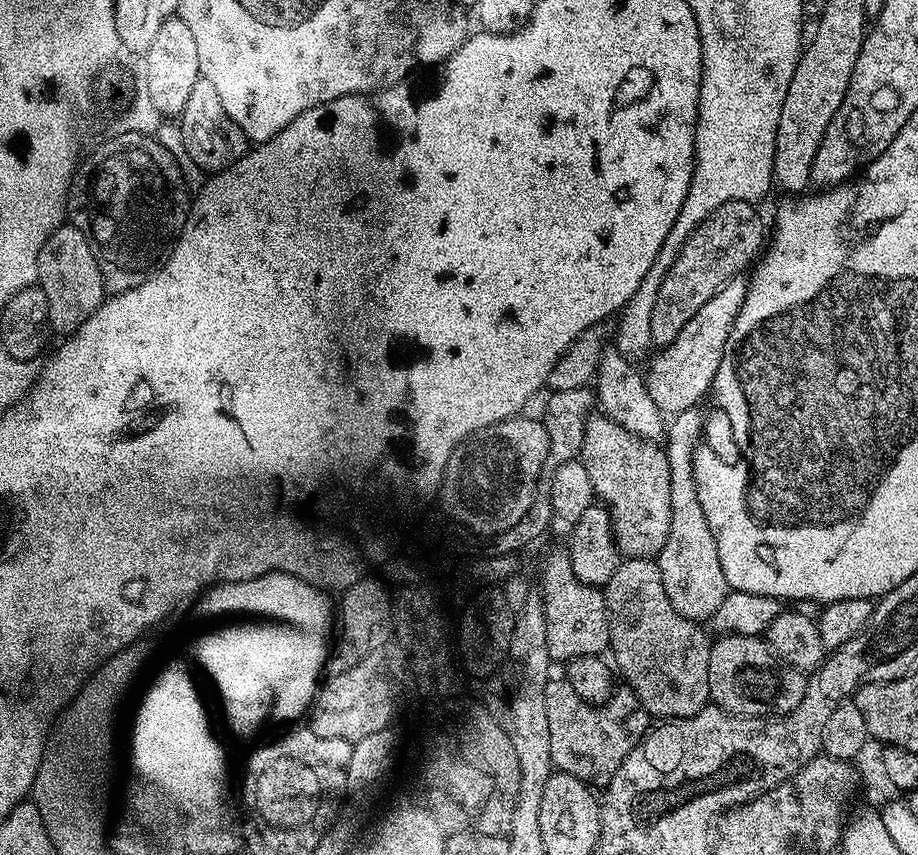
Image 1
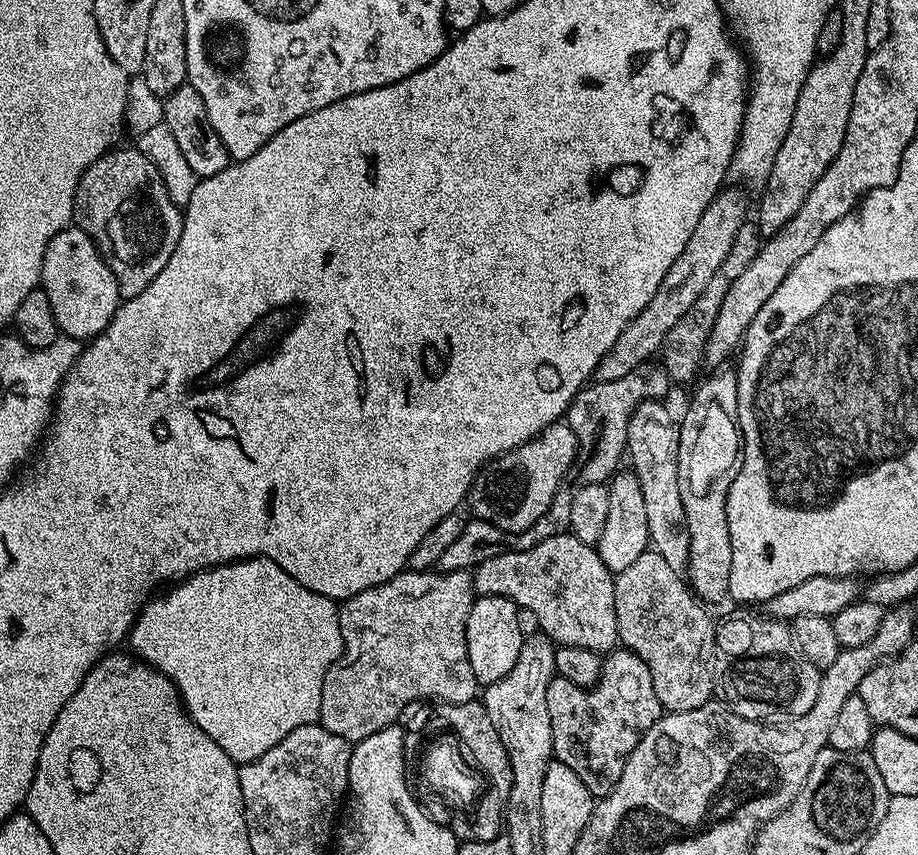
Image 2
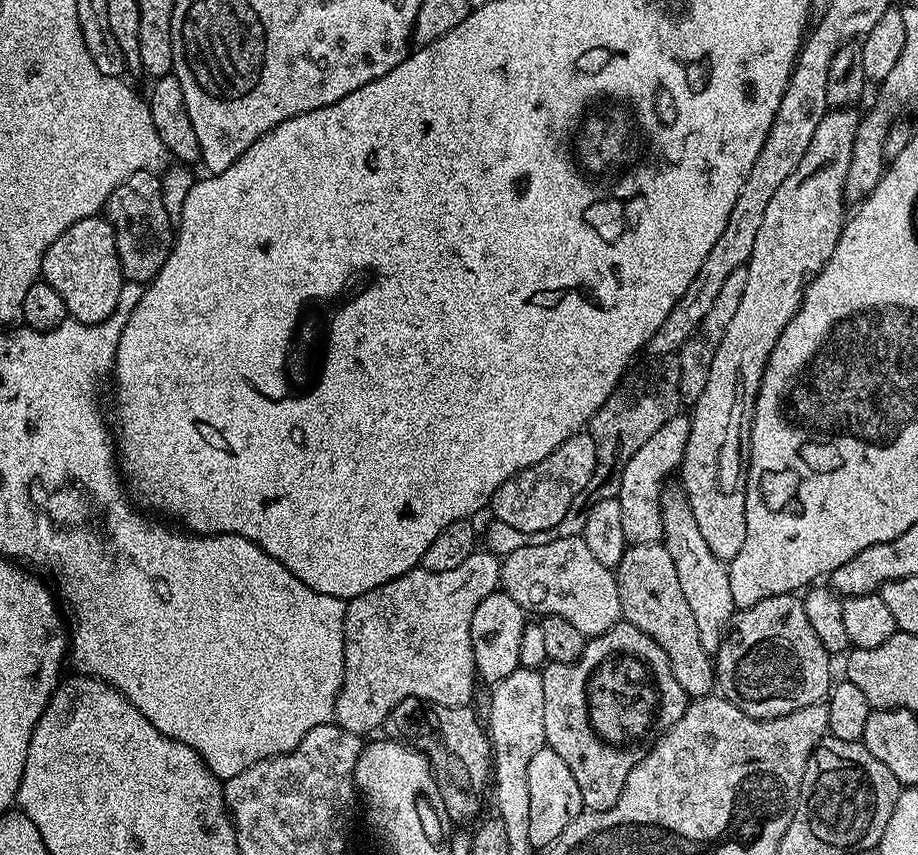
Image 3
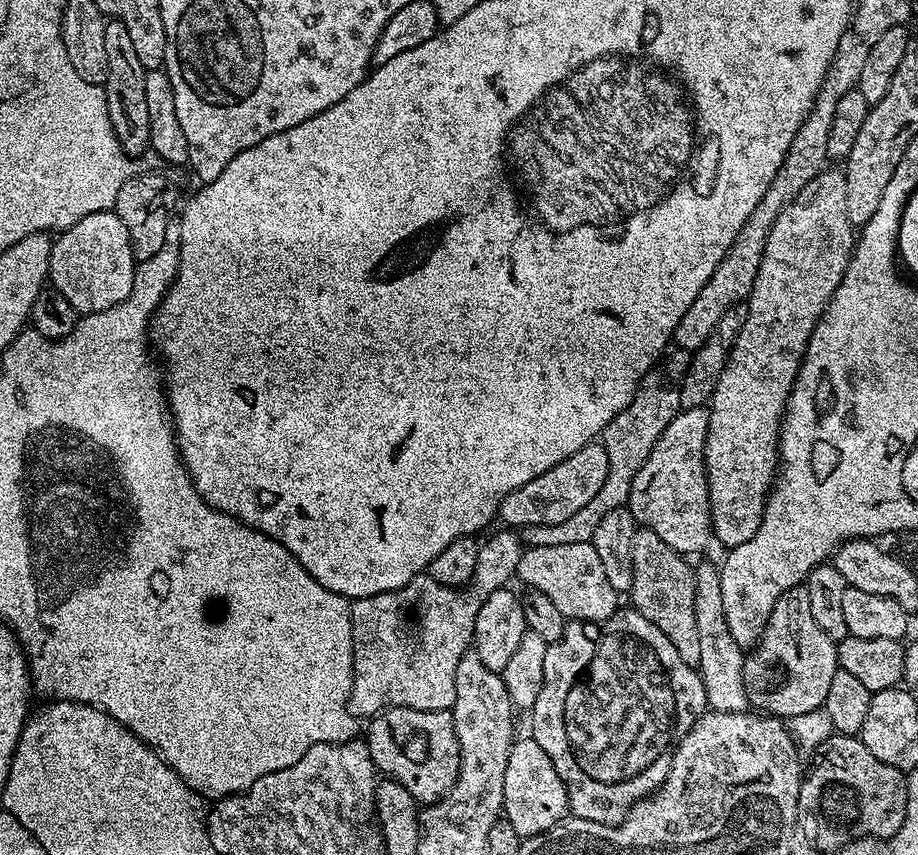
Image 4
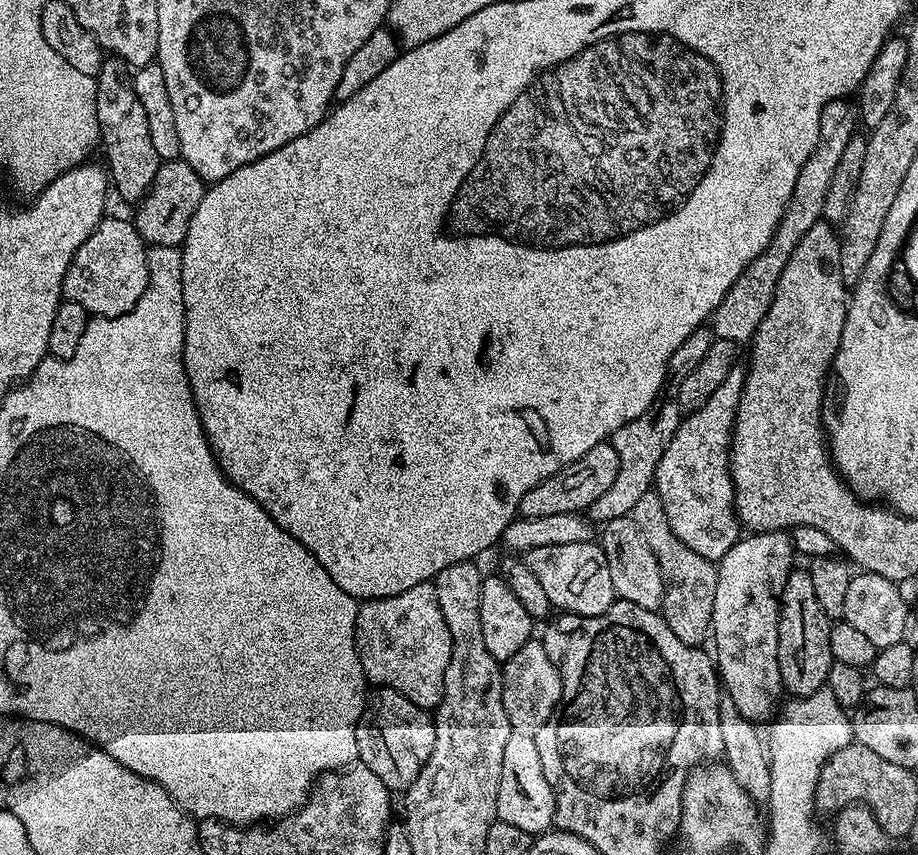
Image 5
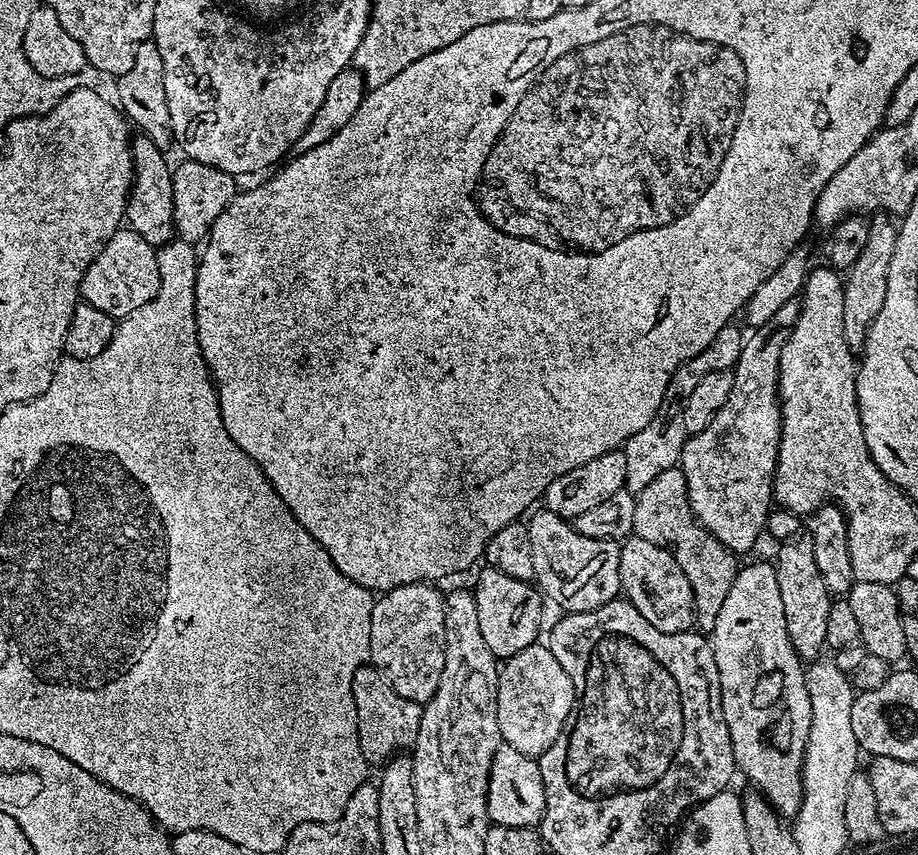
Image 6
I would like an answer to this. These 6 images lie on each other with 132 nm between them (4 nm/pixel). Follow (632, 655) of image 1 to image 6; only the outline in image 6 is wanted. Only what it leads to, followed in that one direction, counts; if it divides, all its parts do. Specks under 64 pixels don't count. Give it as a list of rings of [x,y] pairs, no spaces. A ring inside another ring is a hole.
[[[679,466],[662,470],[654,482],[635,493],[635,502],[633,533],[646,538],[646,542],[654,542],[654,546],[672,551],[678,566],[682,566],[682,574],[686,574],[686,579],[690,582],[690,590],[694,590],[695,627],[701,633],[711,633],[718,618],[718,610],[722,610],[722,602],[726,602],[726,594],[730,594],[730,586],[736,577],[737,557],[696,521],[696,516],[688,505],[686,480]]]

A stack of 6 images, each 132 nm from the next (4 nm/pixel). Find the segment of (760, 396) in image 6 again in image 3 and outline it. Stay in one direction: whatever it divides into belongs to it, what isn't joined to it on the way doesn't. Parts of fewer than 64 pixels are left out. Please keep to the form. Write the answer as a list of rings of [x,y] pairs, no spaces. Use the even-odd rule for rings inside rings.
[[[677,414],[662,426],[662,430],[654,430],[649,440],[626,462],[620,472],[619,502],[622,506],[622,534],[629,544],[654,544],[662,537],[662,510],[660,499],[666,484],[664,479],[675,473],[680,467],[686,442],[690,438],[691,419],[687,415]]]

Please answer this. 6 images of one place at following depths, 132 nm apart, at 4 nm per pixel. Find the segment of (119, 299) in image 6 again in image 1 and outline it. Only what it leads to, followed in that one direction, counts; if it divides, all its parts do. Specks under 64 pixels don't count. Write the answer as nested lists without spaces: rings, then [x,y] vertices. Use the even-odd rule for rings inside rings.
[[[71,226],[56,228],[50,234],[50,238],[46,238],[38,254],[36,279],[38,287],[46,294],[48,322],[53,333],[75,332],[106,299],[102,274],[94,258],[94,250],[90,250],[90,242],[86,242],[82,230]]]

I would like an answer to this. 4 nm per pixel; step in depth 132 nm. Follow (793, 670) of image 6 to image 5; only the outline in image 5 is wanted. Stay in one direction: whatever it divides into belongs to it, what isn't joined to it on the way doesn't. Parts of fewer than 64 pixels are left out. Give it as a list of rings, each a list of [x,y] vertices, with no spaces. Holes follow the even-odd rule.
[[[758,532],[745,535],[736,541],[718,561],[718,590],[714,590],[711,639],[716,639],[714,663],[722,681],[723,689],[731,697],[734,706],[748,720],[764,720],[781,703],[784,692],[782,674],[778,670],[778,626],[774,618],[780,614],[780,595],[786,586],[786,578],[794,571],[794,549],[791,535],[783,532]]]

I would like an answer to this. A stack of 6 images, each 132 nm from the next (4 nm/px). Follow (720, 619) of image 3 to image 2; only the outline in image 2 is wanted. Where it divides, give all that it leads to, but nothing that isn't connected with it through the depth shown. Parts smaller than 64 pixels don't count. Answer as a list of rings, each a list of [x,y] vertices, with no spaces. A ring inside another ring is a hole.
[[[646,400],[634,410],[628,427],[627,459],[632,459],[631,471],[635,472],[642,486],[642,498],[646,501],[646,522],[651,547],[670,567],[681,574],[687,573],[690,550],[690,530],[686,526],[686,510],[682,510],[682,490],[678,490],[678,442],[680,425],[677,417],[672,417],[663,408],[660,400]]]

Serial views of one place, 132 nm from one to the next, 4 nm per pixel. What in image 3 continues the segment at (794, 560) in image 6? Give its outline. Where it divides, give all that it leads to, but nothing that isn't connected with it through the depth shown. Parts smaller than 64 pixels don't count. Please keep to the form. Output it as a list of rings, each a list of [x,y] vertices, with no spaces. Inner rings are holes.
[[[791,592],[767,596],[762,598],[762,602],[735,613],[720,649],[714,653],[718,692],[725,700],[738,706],[738,710],[756,720],[785,716],[794,710],[802,710],[802,706],[819,704],[827,697],[828,689],[834,683],[828,660],[830,654],[822,642],[818,642],[818,634],[814,634],[814,626],[810,626],[810,621],[806,618],[803,599]]]

